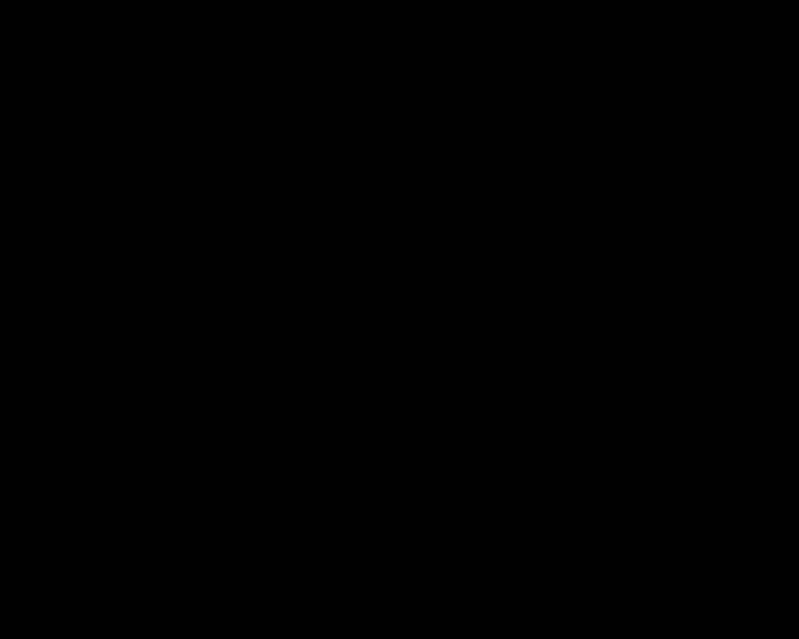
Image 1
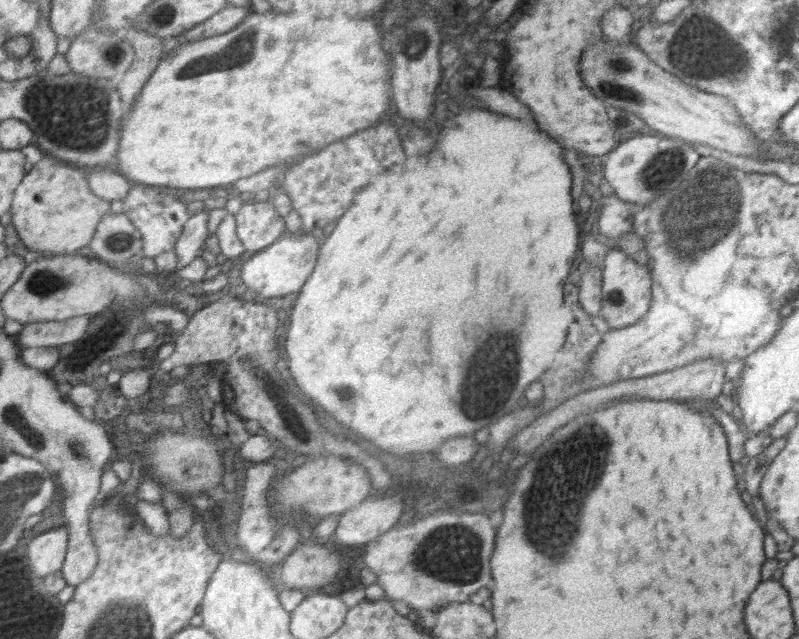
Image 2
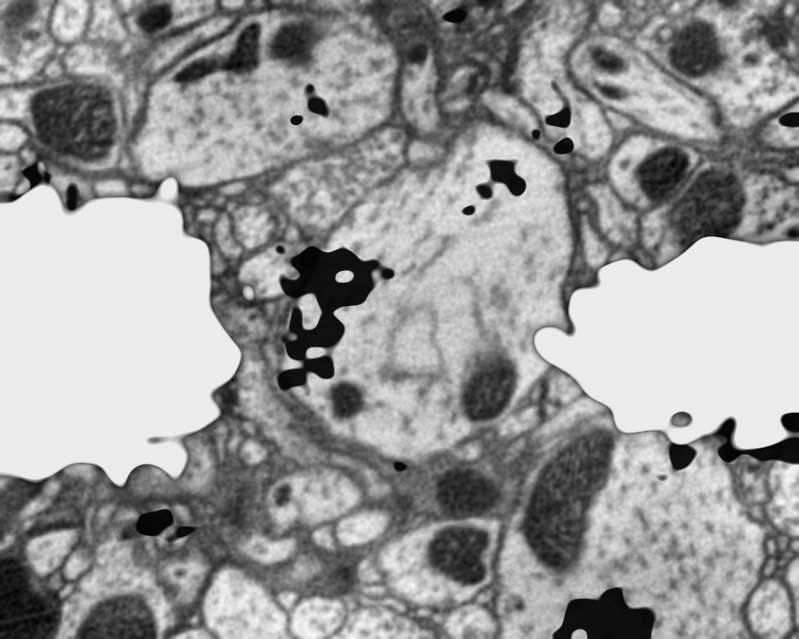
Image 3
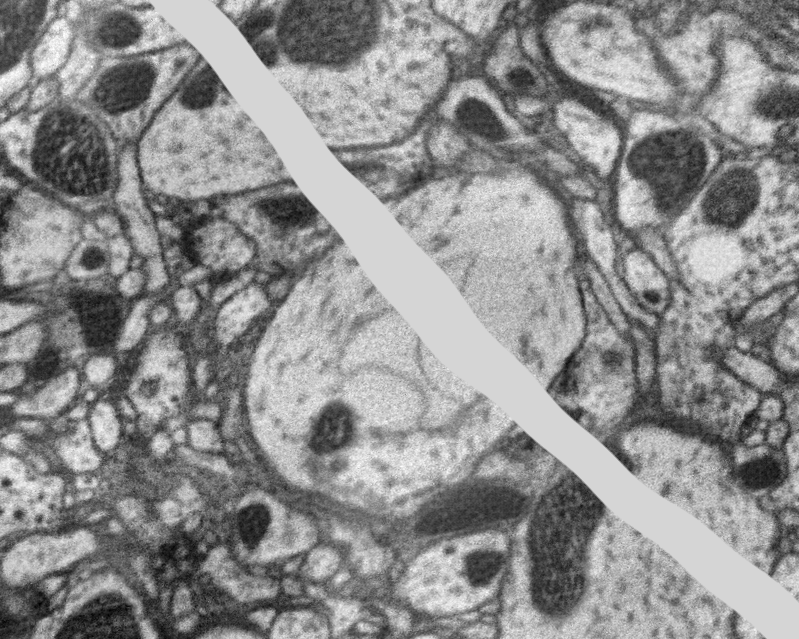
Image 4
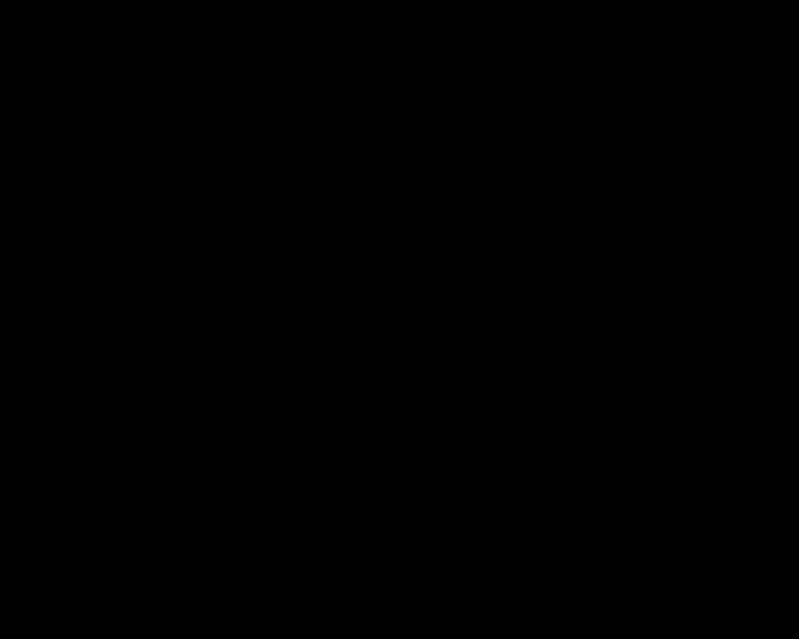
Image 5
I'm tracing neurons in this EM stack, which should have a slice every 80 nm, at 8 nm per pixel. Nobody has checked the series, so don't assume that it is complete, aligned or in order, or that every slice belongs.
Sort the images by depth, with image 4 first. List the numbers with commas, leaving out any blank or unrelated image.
4, 3, 2

